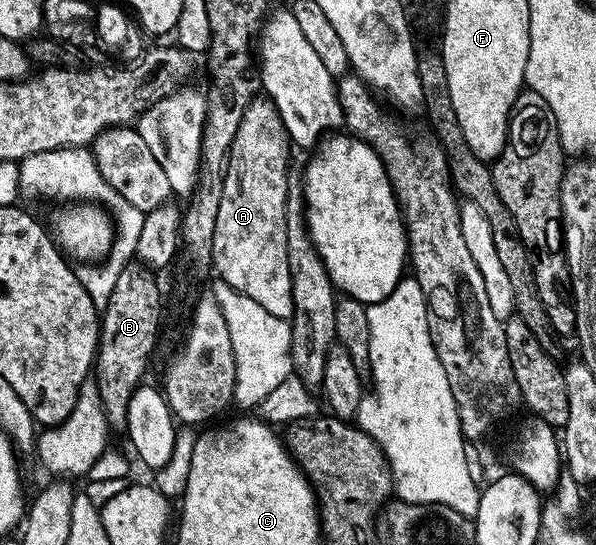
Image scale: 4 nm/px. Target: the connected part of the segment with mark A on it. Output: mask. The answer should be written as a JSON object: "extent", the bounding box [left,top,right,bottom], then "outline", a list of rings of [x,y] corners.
{"extent":[212,96,293,322],"outline":[[[264,96],[254,97],[253,102],[243,111],[243,123],[239,123],[239,131],[235,131],[235,139],[231,143],[229,166],[223,183],[223,199],[219,199],[219,215],[215,219],[212,263],[212,268],[217,269],[216,276],[226,281],[236,293],[247,295],[247,299],[255,299],[259,307],[271,311],[271,315],[279,315],[279,319],[288,322],[293,319],[285,218],[291,176],[289,149],[291,150],[291,142],[281,122],[279,111],[272,101]]]}

